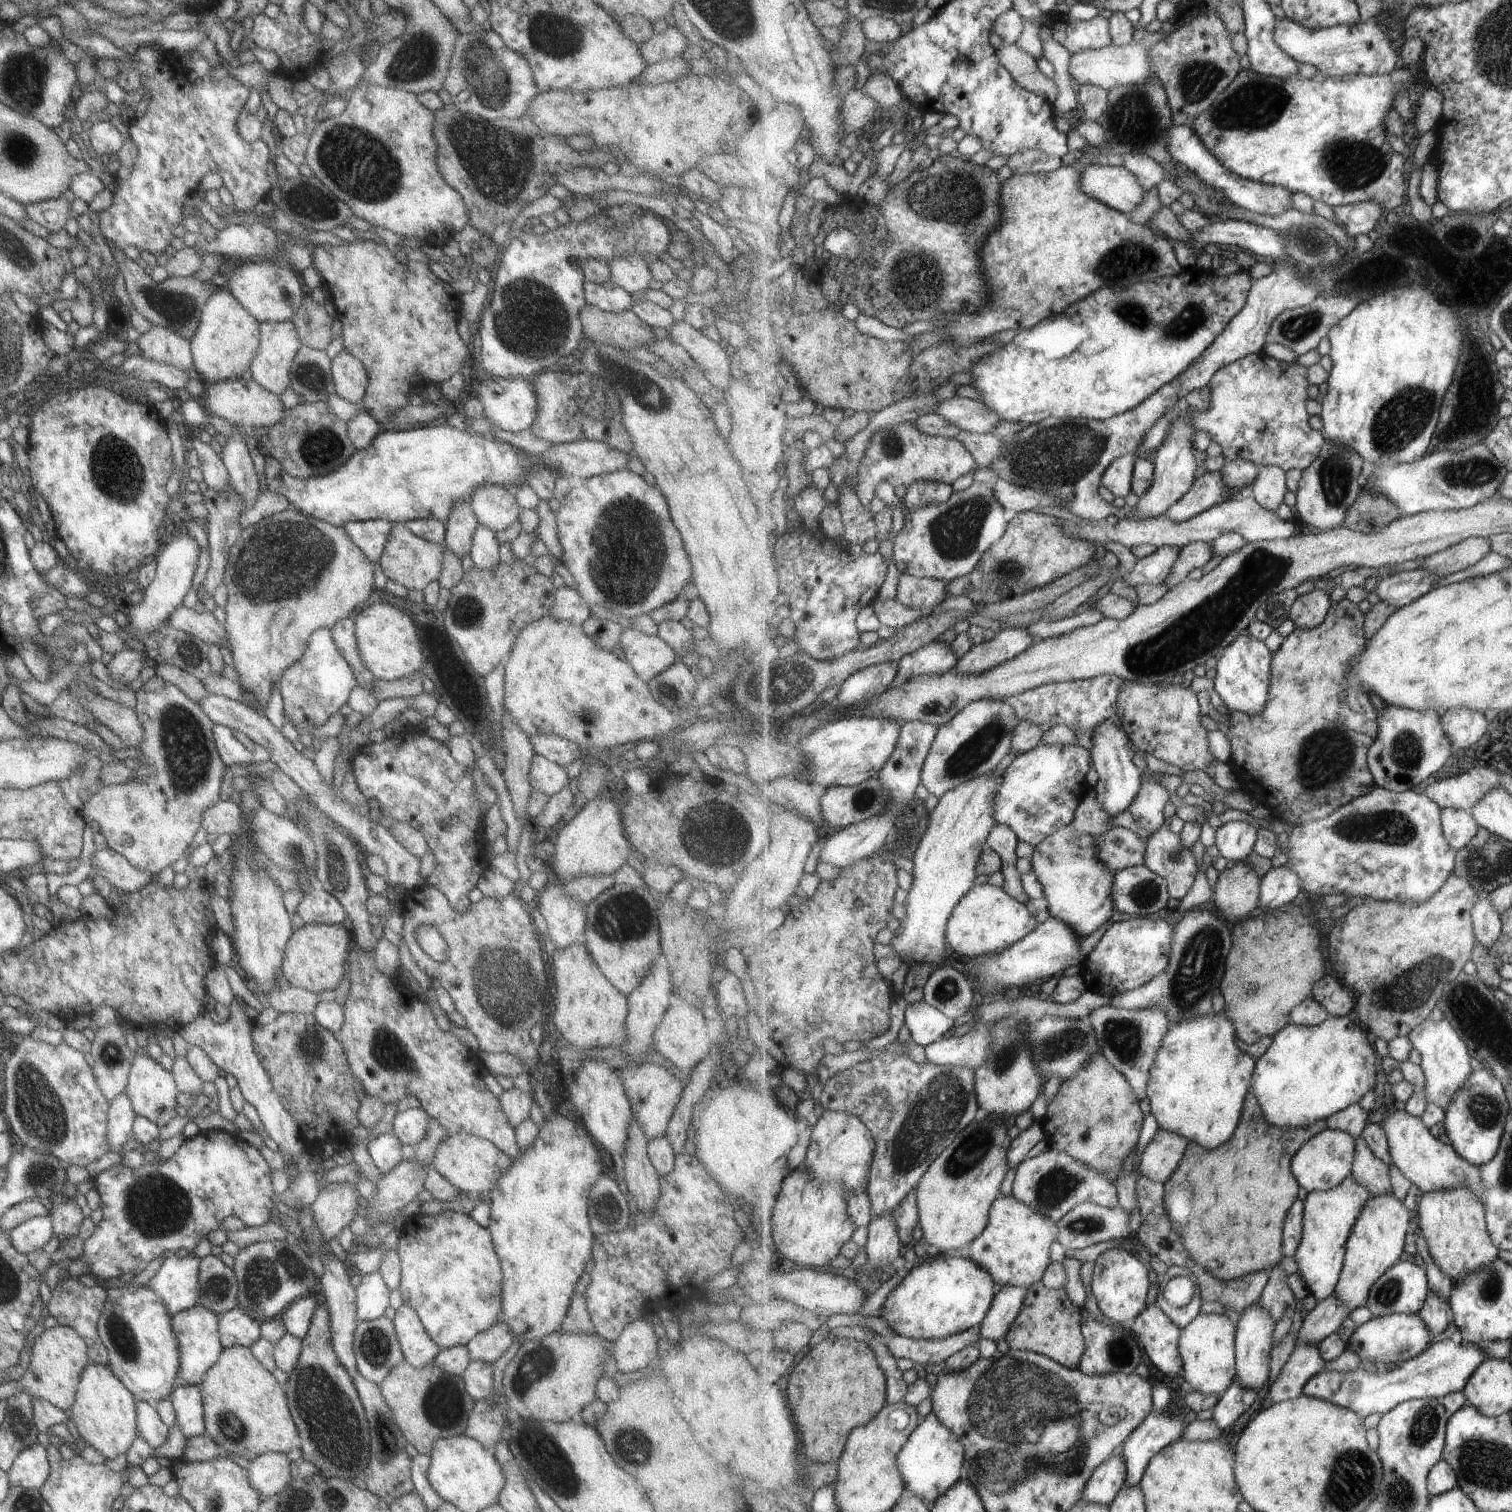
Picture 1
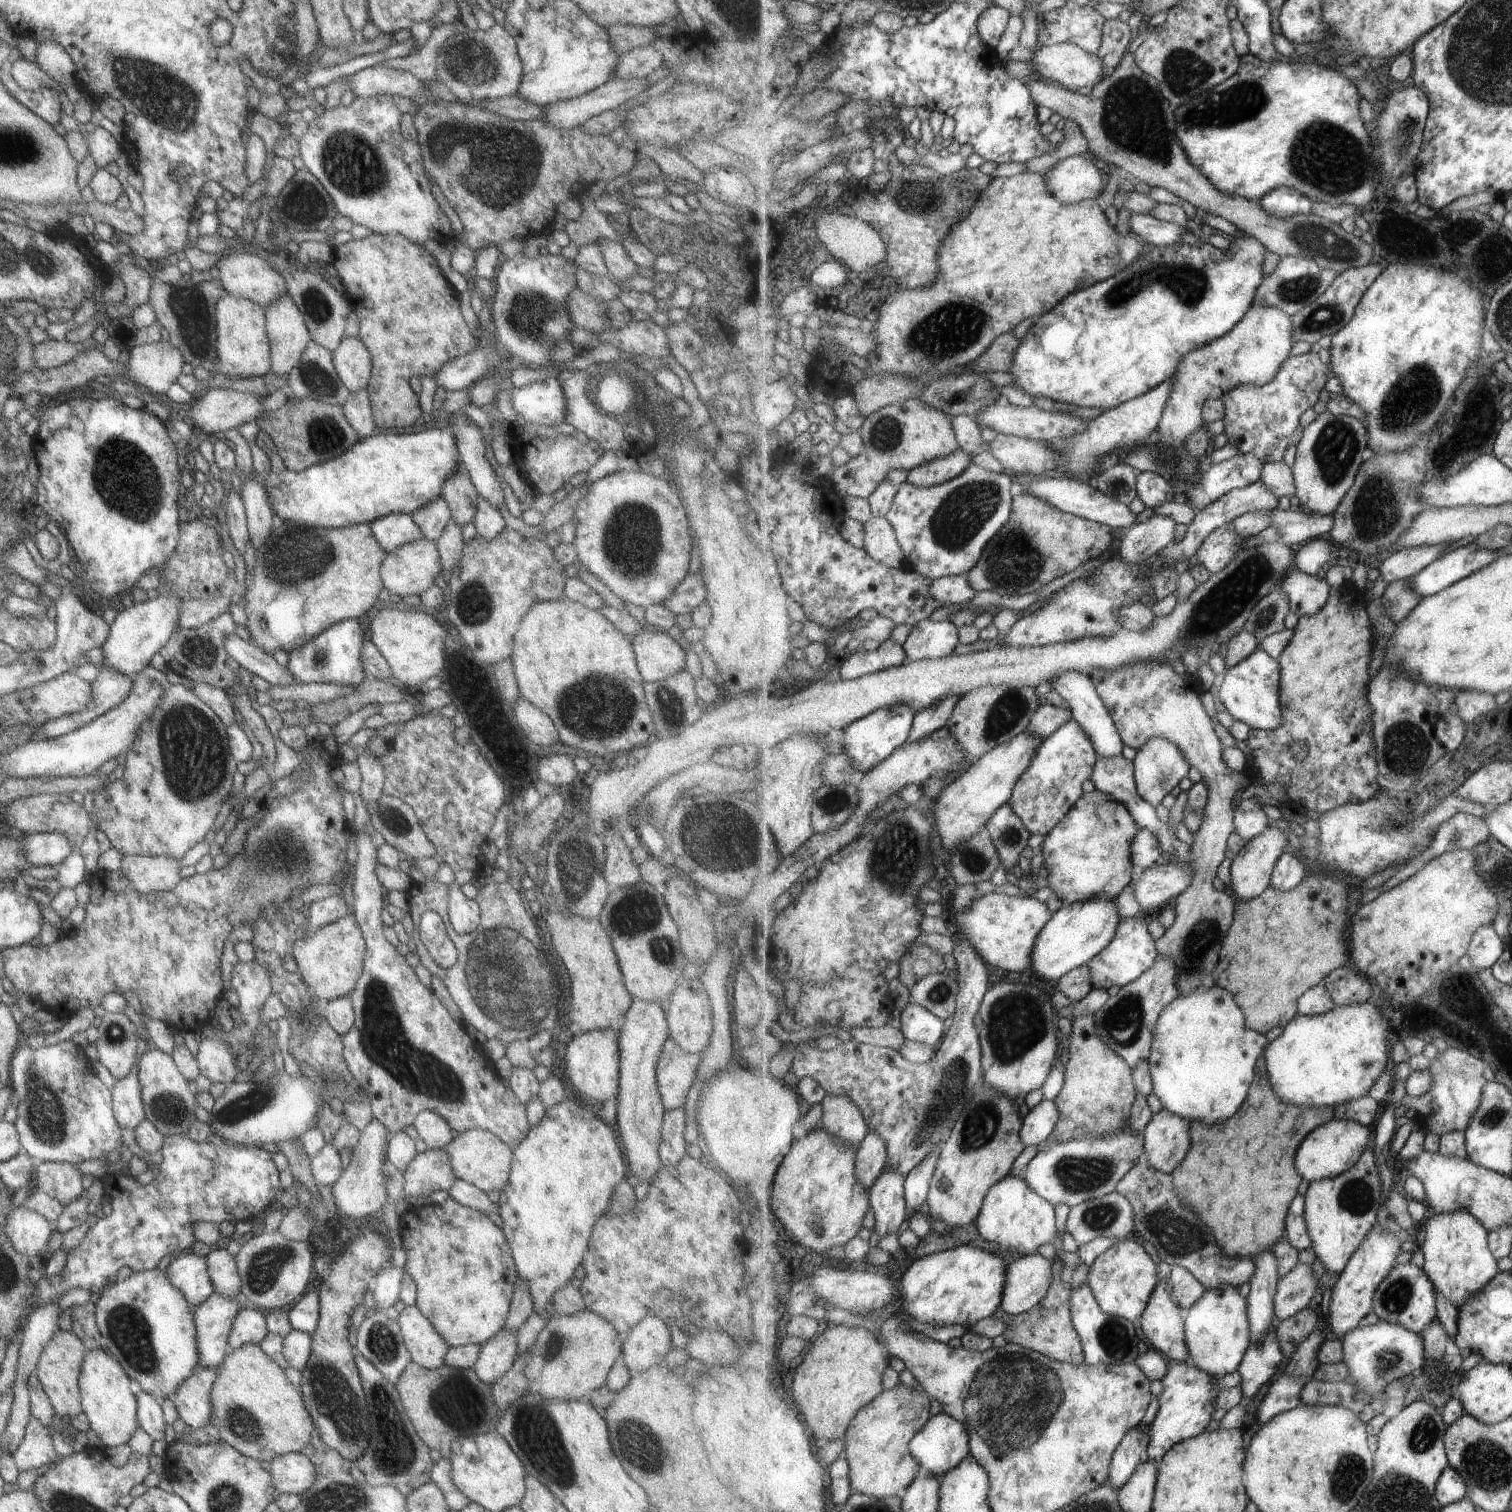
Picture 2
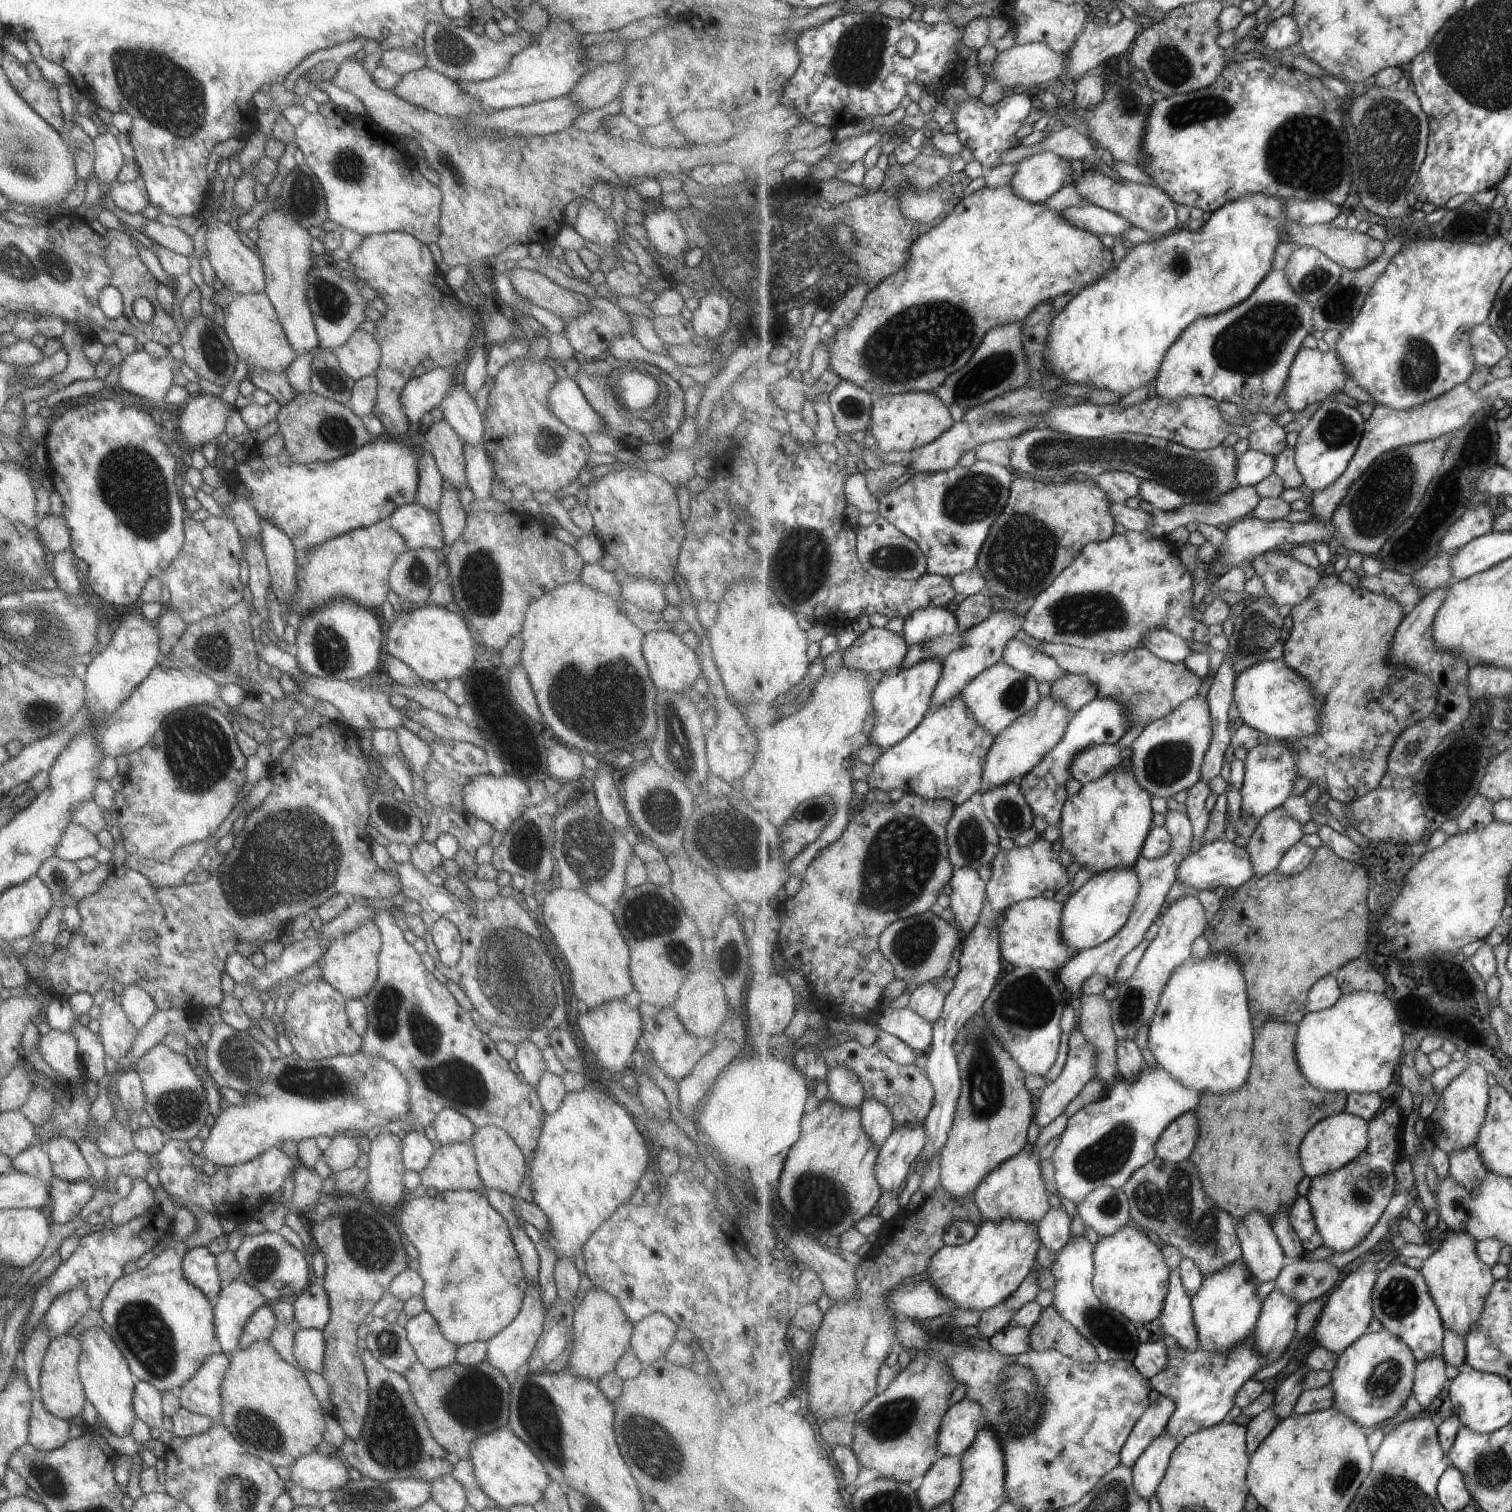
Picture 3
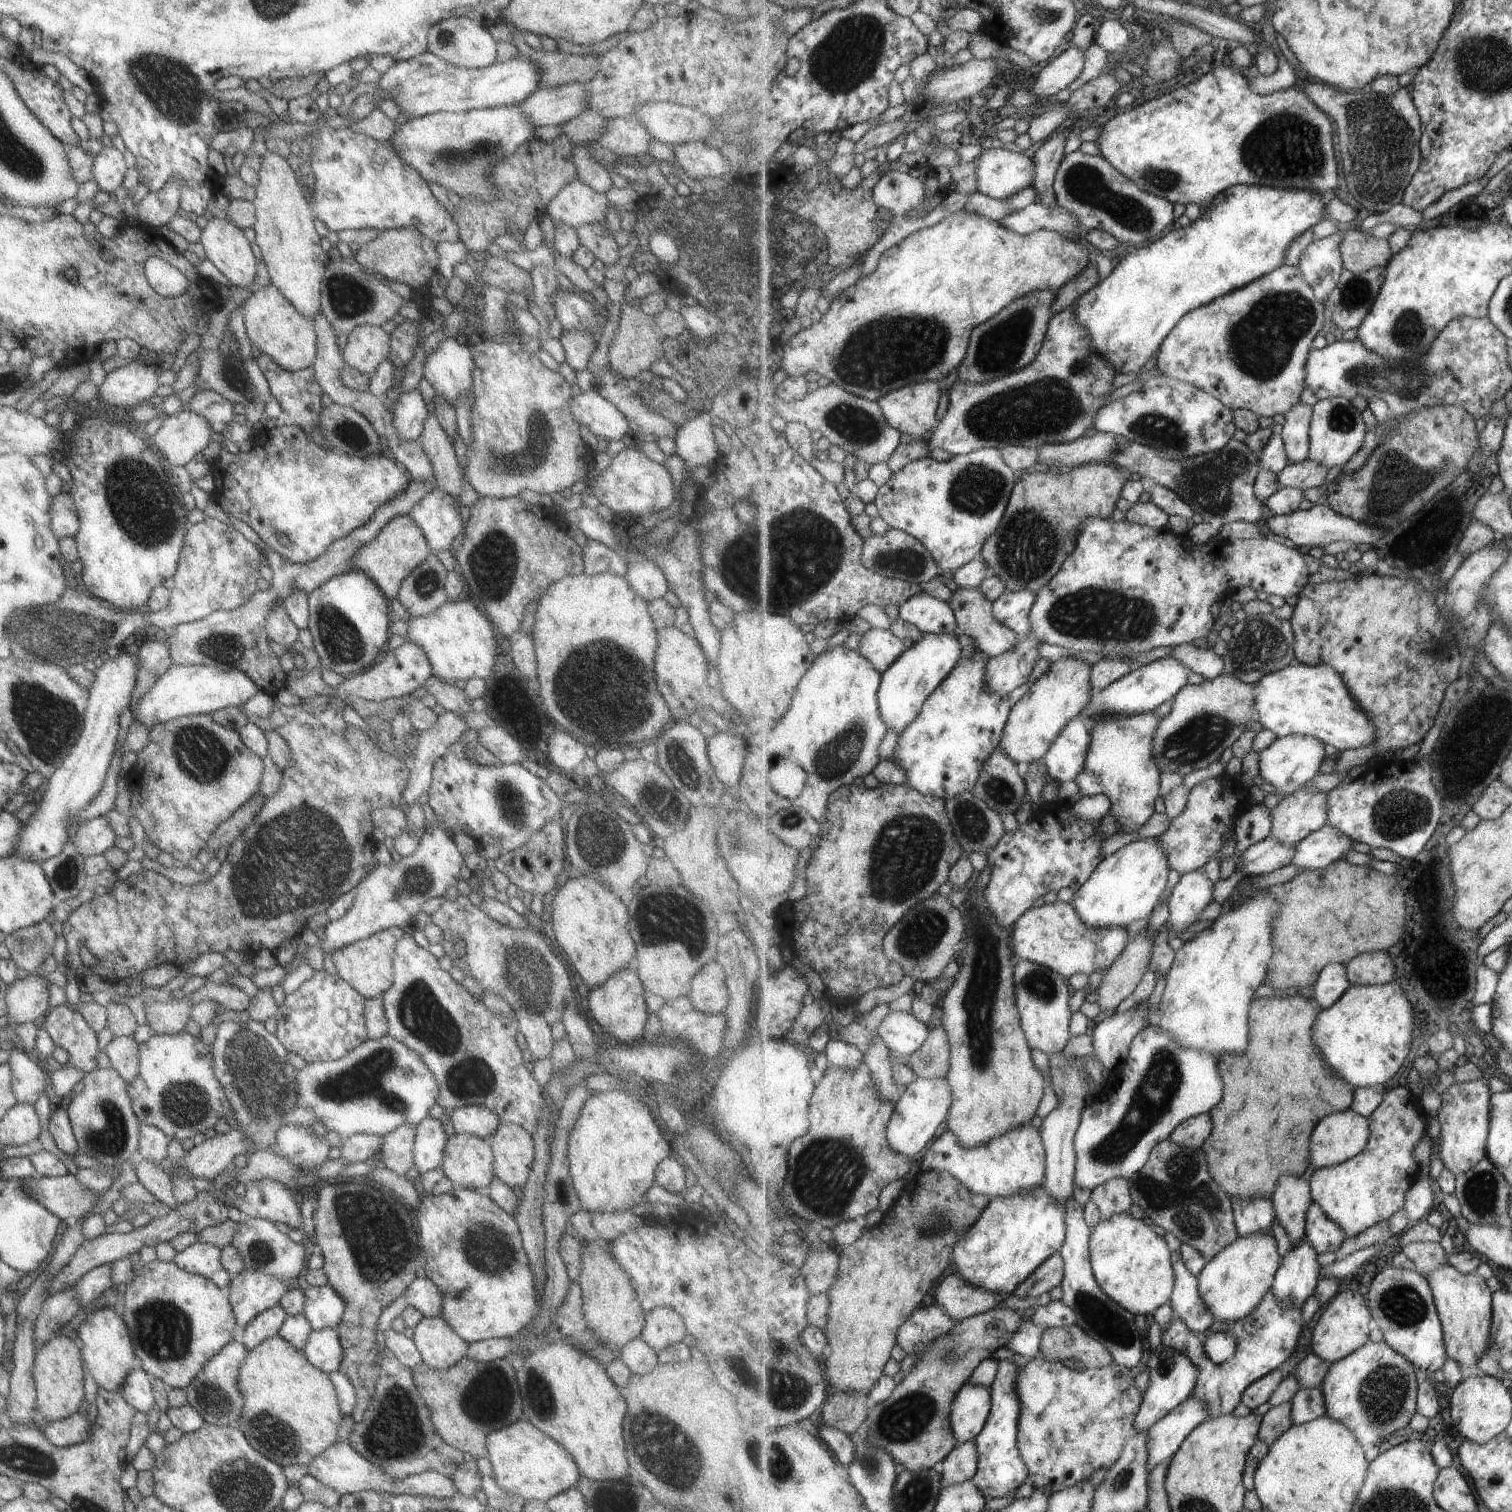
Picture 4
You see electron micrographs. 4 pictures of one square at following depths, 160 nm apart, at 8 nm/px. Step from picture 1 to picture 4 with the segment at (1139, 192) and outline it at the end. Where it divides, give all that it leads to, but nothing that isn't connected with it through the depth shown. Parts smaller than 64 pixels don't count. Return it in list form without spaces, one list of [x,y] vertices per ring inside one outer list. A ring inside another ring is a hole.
[[[984,144],[977,160],[979,190],[991,199],[1006,200],[1020,190],[1034,188],[1037,162],[1032,151],[1020,154],[1017,149],[999,144]]]

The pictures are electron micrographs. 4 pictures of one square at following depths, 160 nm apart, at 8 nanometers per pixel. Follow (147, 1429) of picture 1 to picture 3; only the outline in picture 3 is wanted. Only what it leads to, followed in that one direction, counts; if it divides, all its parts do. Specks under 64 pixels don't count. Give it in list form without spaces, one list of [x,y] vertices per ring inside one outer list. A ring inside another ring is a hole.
[[[137,1382],[133,1388],[131,1405],[134,1418],[141,1421],[148,1429],[159,1429],[162,1422],[161,1398],[153,1386],[145,1382]]]

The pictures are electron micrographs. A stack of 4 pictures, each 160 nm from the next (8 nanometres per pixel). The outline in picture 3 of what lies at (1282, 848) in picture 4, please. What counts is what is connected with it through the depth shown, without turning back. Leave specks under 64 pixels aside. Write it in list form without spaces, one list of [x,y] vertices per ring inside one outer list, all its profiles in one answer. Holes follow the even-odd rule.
[[[1221,838],[1218,841],[1203,845],[1197,852],[1189,854],[1179,864],[1177,880],[1182,885],[1192,887],[1200,892],[1203,890],[1213,891],[1219,886],[1239,889],[1254,877],[1255,870],[1253,870],[1251,854],[1249,854],[1247,847],[1241,848],[1241,846]]]

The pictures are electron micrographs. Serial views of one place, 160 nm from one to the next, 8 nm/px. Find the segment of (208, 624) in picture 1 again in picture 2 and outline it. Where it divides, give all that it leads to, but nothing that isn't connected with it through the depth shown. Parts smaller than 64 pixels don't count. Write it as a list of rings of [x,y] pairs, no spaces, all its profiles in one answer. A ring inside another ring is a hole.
[[[231,633],[224,636],[223,648],[237,664],[271,685],[295,685],[289,671],[277,664],[271,654]]]

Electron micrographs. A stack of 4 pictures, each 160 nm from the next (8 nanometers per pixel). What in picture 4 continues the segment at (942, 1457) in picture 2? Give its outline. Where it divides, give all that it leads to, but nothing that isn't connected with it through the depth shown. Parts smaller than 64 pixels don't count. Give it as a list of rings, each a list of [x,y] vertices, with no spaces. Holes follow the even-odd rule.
[[[971,1380],[961,1386],[961,1390],[957,1392],[957,1398],[952,1408],[951,1424],[953,1434],[957,1438],[957,1444],[965,1444],[969,1440],[976,1440],[981,1435],[988,1423],[989,1414],[992,1412],[992,1390],[989,1387],[977,1386],[977,1384],[969,1384]]]

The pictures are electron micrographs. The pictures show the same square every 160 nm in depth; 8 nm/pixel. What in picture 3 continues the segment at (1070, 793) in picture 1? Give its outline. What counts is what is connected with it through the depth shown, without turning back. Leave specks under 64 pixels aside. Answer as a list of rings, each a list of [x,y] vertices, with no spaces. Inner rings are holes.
[[[1097,698],[1092,703],[1081,708],[1074,718],[1069,722],[1069,727],[1065,736],[1061,738],[1061,743],[1049,752],[1045,759],[1033,768],[1032,772],[1025,774],[1019,782],[1020,790],[1033,810],[1033,814],[1041,814],[1049,825],[1057,824],[1062,820],[1062,812],[1069,797],[1065,794],[1065,784],[1072,778],[1073,762],[1081,752],[1093,746],[1117,745],[1117,742],[1125,736],[1129,727],[1129,716],[1125,708],[1113,700],[1113,698]]]

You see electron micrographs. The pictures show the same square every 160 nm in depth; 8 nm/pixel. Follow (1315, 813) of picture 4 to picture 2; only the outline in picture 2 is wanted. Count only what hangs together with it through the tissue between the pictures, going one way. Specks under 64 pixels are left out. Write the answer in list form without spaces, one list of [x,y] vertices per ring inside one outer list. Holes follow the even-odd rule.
[[[1268,826],[1259,836],[1252,838],[1238,852],[1231,863],[1231,894],[1239,899],[1252,899],[1268,890],[1277,861],[1289,846],[1289,838],[1282,829]]]

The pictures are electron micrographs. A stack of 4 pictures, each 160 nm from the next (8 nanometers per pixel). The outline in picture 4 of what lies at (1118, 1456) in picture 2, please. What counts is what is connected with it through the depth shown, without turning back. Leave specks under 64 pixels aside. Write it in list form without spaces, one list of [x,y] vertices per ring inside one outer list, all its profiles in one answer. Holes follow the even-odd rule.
[[[1161,1343],[1157,1346],[1157,1350],[1147,1348],[1148,1361],[1147,1365],[1150,1368],[1150,1381],[1148,1387],[1144,1392],[1145,1398],[1140,1408],[1140,1412],[1136,1417],[1136,1424],[1134,1427],[1134,1434],[1149,1434],[1153,1428],[1157,1426],[1159,1420],[1165,1419],[1171,1412],[1176,1411],[1189,1396],[1196,1391],[1197,1380],[1200,1373],[1197,1370],[1197,1364],[1193,1364],[1193,1360],[1183,1354],[1177,1352],[1177,1348],[1167,1348],[1165,1344]]]

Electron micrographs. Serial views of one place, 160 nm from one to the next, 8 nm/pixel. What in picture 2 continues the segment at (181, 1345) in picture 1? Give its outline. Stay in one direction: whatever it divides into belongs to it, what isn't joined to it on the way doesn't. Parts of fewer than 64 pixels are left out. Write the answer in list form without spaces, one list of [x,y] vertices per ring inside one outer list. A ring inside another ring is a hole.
[[[211,1293],[192,1310],[192,1321],[196,1330],[198,1366],[215,1368],[228,1352],[228,1334],[235,1315],[244,1304],[239,1298],[226,1299]]]

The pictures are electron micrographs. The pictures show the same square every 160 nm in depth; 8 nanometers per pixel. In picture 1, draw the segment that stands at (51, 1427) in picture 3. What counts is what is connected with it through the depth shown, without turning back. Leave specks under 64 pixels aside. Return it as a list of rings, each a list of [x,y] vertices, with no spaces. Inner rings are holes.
[[[35,1442],[17,1454],[6,1473],[11,1487],[38,1489],[48,1470],[47,1448]]]

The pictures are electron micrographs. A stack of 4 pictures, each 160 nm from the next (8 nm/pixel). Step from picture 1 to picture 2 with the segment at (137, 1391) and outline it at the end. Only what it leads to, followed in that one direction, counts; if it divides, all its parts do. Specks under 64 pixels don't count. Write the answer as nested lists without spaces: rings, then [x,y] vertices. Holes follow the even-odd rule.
[[[164,1267],[132,1273],[124,1280],[115,1281],[105,1287],[94,1304],[94,1319],[102,1340],[103,1349],[109,1353],[125,1374],[138,1383],[140,1390],[162,1400],[175,1389],[198,1366],[196,1330],[192,1321],[193,1307],[166,1279]]]

